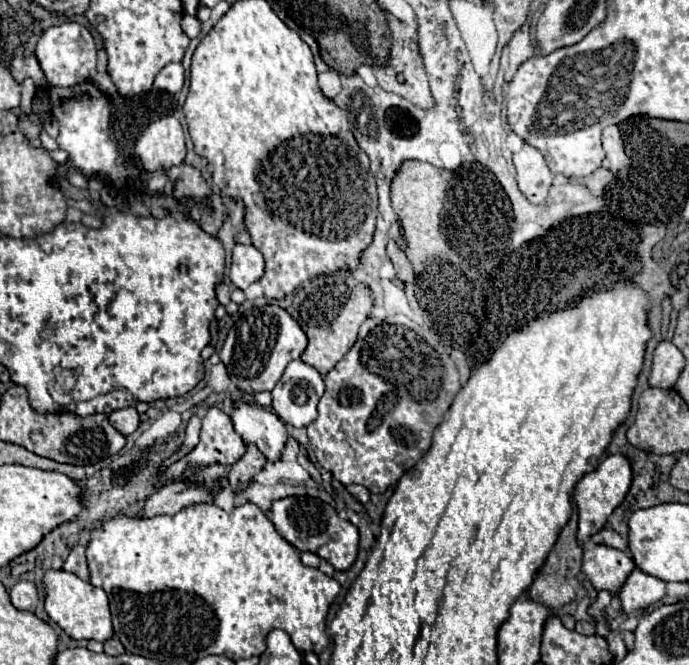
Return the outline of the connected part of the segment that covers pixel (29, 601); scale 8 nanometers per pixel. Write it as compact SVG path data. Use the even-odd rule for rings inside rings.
M20 581L12 587L10 591L10 599L12 599L12 605L16 609L22 609L22 611L34 611L40 597L38 597L38 589L32 581Z

